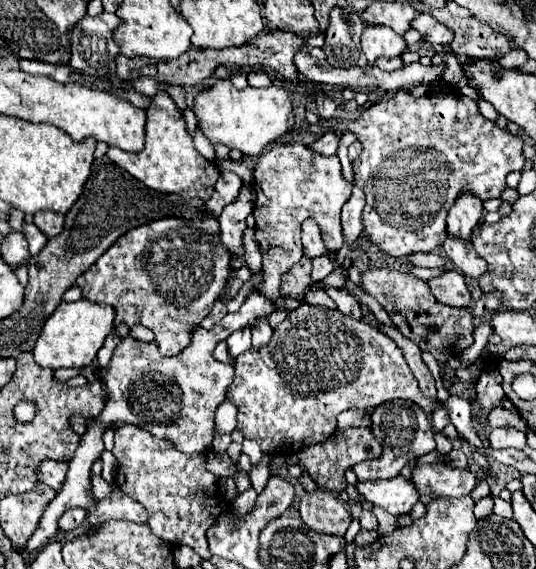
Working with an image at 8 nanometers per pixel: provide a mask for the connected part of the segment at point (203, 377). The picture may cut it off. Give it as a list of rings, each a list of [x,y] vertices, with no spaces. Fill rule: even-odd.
[[[250,293],[248,299],[244,301],[244,305],[240,307],[240,311],[228,313],[210,331],[206,331],[202,327],[192,329],[190,345],[174,357],[162,357],[156,343],[140,343],[140,341],[132,339],[130,335],[126,335],[120,341],[120,345],[116,347],[116,351],[112,353],[112,359],[110,359],[106,375],[104,375],[104,381],[106,381],[108,393],[110,393],[108,403],[106,403],[104,411],[86,425],[86,433],[80,437],[80,445],[78,445],[72,461],[68,463],[70,469],[66,473],[64,489],[60,489],[58,495],[52,499],[52,503],[48,503],[48,507],[44,509],[38,529],[30,537],[26,549],[34,551],[34,549],[48,545],[48,541],[54,537],[54,529],[56,529],[54,521],[58,521],[60,513],[64,513],[68,507],[86,509],[90,529],[100,529],[100,525],[110,519],[128,519],[134,523],[146,523],[148,513],[144,513],[144,509],[134,499],[130,499],[123,493],[118,486],[115,485],[109,497],[100,499],[100,501],[92,499],[92,495],[90,495],[90,491],[92,491],[90,465],[100,459],[100,453],[104,449],[102,433],[114,423],[130,423],[130,425],[136,425],[160,439],[172,441],[172,445],[178,451],[184,451],[184,453],[210,451],[212,439],[214,439],[212,417],[214,417],[218,405],[226,399],[228,385],[232,383],[232,377],[234,377],[234,367],[214,359],[212,351],[218,345],[218,341],[226,339],[232,331],[242,329],[248,321],[252,321],[252,317],[270,315],[272,309],[274,309],[274,301],[260,297],[258,293]]]

